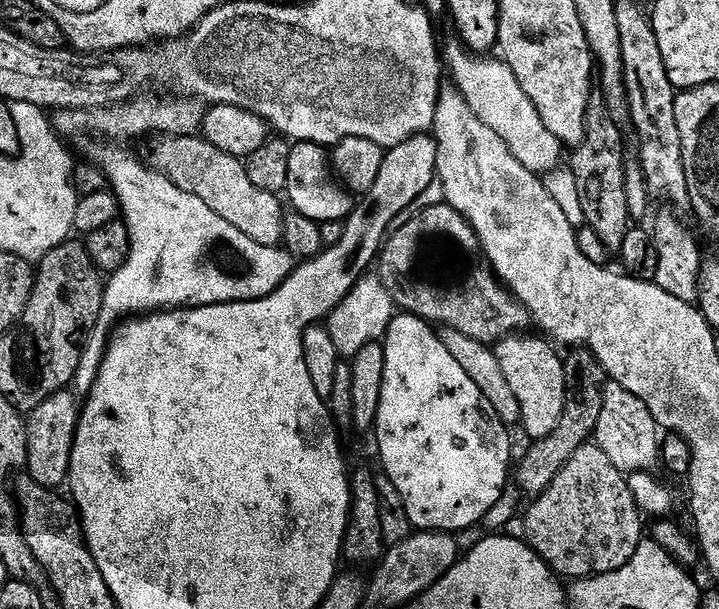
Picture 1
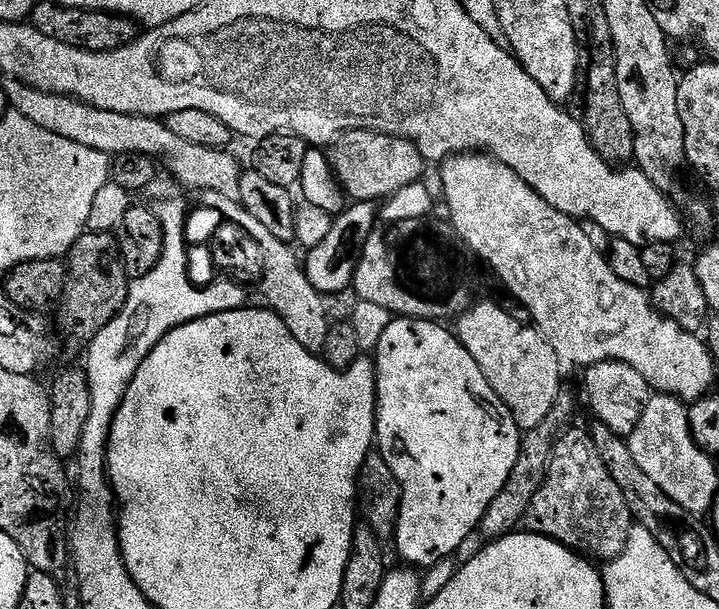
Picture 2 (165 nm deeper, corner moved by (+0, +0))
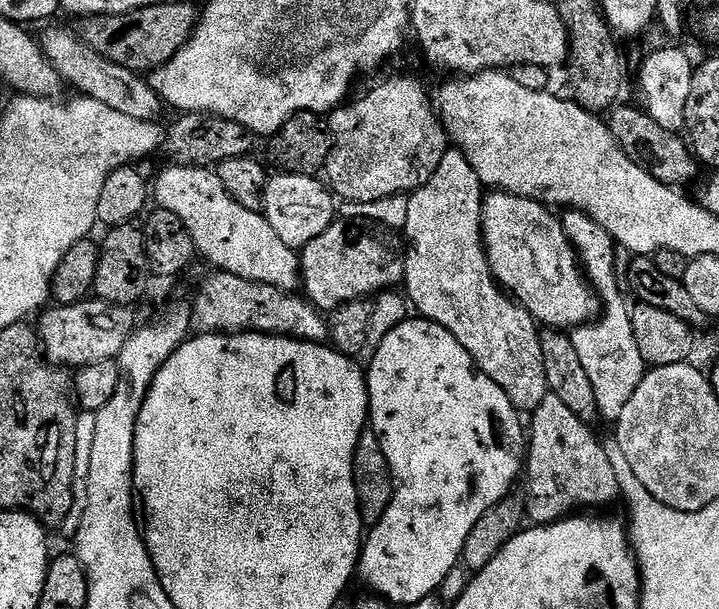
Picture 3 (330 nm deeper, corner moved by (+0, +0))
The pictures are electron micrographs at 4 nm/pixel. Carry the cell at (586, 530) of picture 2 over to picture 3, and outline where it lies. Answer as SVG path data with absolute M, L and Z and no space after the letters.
M549 394L542 403L531 413L532 428L530 424L530 435L526 440L526 480L528 476L528 492L526 491L526 499L524 502L525 513L533 519L536 526L541 524L553 524L556 520L566 520L569 516L579 513L581 510L600 510L603 504L612 504L618 500L620 496L620 487L618 486L618 478L614 478L614 466L610 466L610 458L606 458L606 450L602 443L601 437L595 436L589 424L582 422L582 418L578 418L578 414L574 414L565 404L562 398Z

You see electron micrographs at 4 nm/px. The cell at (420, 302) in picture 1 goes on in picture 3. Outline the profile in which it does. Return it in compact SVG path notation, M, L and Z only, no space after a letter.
M337 218L299 253L302 292L321 313L331 314L351 300L366 300L395 289L404 279L403 259L388 260L376 245L377 229L368 222Z

